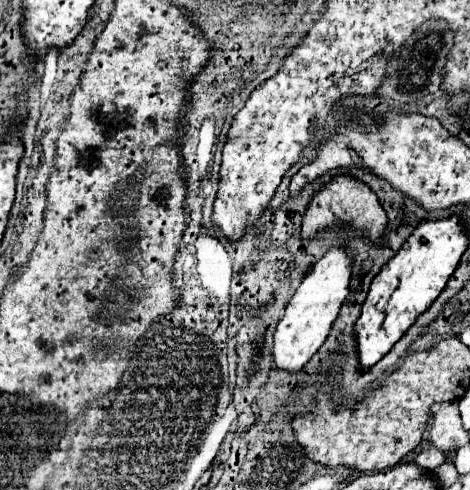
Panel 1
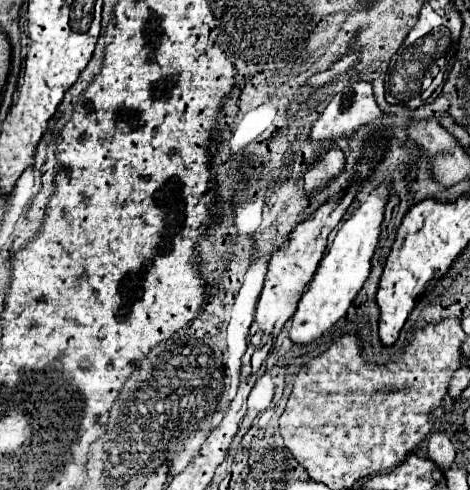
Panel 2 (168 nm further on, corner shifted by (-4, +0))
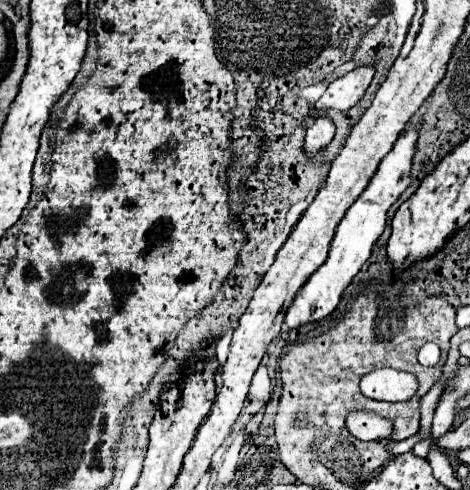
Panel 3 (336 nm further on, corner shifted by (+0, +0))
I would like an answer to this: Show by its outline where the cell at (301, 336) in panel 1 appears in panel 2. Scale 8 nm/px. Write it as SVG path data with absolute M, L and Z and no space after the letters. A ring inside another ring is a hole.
M391 184L379 186L359 204L359 208L347 220L341 222L331 248L323 256L313 280L309 282L305 294L299 300L297 312L291 318L289 338L295 344L309 344L321 334L325 334L347 312L353 298L361 290L363 282L369 276L371 258L379 244L381 222L385 214L385 204L389 200L389 192L391 192Z

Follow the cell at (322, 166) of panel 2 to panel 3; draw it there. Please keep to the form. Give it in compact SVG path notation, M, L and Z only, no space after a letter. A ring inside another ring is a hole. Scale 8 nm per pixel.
M319 116L309 128L307 128L307 148L305 154L313 158L319 154L335 136L335 126L327 116Z

